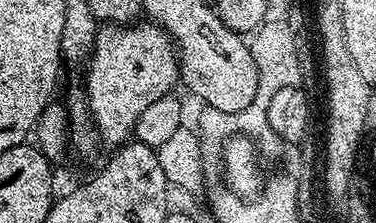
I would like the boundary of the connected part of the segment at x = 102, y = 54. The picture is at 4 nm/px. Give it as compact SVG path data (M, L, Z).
M133 22L127 26L118 24L104 24L97 31L96 45L86 65L88 71L88 110L92 123L100 134L105 145L120 146L133 135L135 123L152 102L173 91L172 87L180 80L180 61L177 49L163 28L151 22Z

